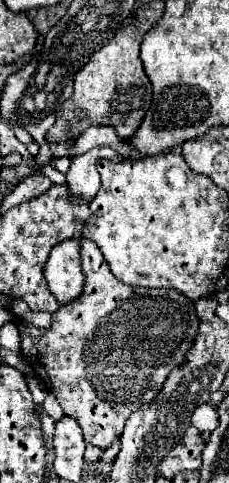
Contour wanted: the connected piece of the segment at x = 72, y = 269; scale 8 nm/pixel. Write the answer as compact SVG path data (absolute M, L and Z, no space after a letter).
M64 240L56 244L44 266L44 276L58 304L76 300L84 286L84 272L80 266L80 240Z

